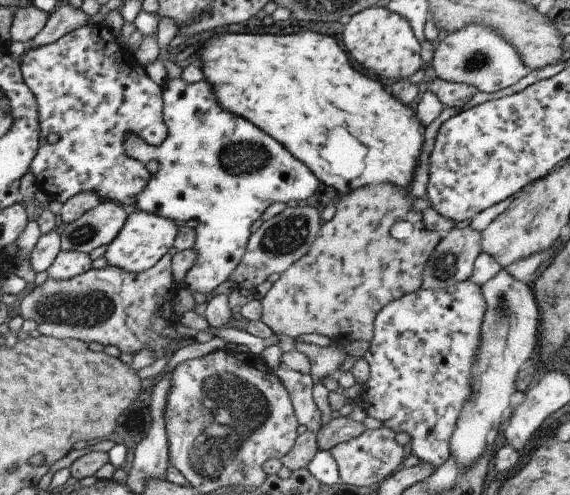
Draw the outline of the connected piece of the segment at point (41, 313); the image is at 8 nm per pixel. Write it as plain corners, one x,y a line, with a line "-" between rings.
165,255
153,268
140,273
127,272
124,268
108,265
70,279
48,277
42,285
30,287
19,296
18,316
25,321
35,321
41,335
58,339
79,339
86,343
99,342
105,347
115,345
121,352
128,352
132,356
141,348
151,347
158,359
168,344
180,337
186,338
175,331
174,324
179,319
172,312
172,306
165,306
171,300
171,257

